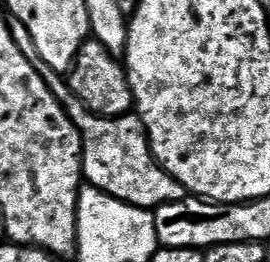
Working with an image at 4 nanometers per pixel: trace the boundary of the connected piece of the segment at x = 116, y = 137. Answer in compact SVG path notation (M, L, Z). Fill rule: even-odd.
M19 41L18 47L36 68L40 80L48 84L52 96L56 96L56 100L64 107L68 117L74 121L78 135L82 137L82 172L89 185L103 190L105 194L116 200L138 206L142 210L153 211L169 202L182 201L184 191L181 184L154 159L154 154L150 150L150 141L146 139L146 131L141 125L133 121L115 124L113 121L103 120L91 114L70 93L67 79L52 68L48 68L48 64L44 64L44 60L40 60L40 56L34 53L34 47L29 41ZM122 124L123 126L118 126Z

